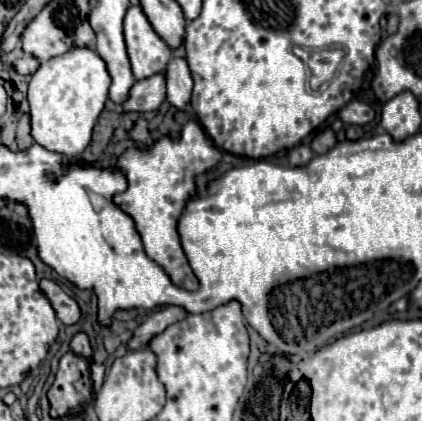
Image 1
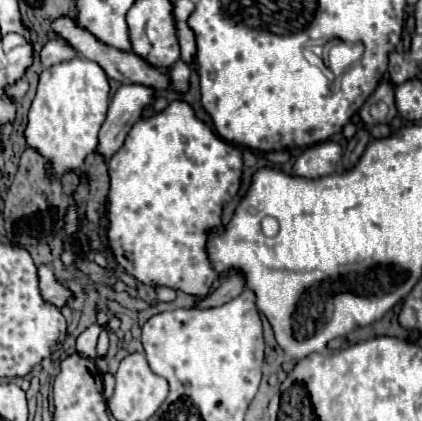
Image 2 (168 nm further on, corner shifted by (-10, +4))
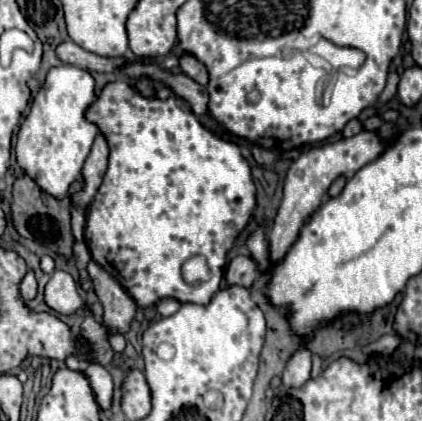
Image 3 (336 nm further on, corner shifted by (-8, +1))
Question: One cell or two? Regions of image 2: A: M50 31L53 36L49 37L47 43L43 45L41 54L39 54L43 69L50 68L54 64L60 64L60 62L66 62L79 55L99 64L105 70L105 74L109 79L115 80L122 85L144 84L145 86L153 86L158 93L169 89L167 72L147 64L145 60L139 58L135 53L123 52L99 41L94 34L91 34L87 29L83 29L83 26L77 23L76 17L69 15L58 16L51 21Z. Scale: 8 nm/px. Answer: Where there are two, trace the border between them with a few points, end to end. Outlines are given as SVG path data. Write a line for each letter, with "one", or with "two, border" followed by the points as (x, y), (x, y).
A: two, border (53, 36), (62, 39), (77, 55)

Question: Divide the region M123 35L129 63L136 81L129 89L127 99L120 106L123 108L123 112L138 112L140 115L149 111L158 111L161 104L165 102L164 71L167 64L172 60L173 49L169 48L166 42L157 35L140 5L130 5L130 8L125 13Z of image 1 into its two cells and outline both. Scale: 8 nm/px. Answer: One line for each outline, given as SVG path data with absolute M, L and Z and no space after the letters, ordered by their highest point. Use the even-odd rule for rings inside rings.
M130 5L125 13L123 35L136 81L165 71L173 49L157 35L140 5Z
M164 72L154 74L149 78L135 81L129 89L125 102L120 106L123 112L138 112L142 115L149 111L158 111L165 102L166 84Z

